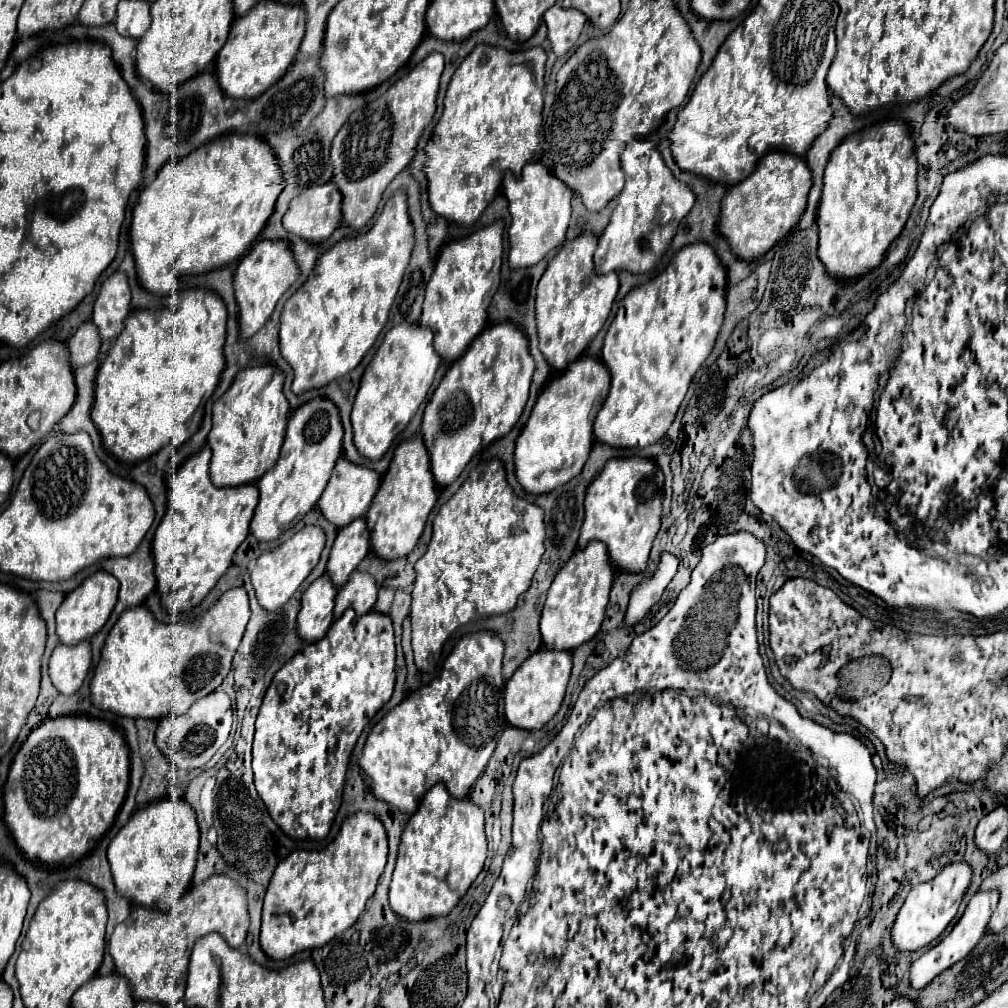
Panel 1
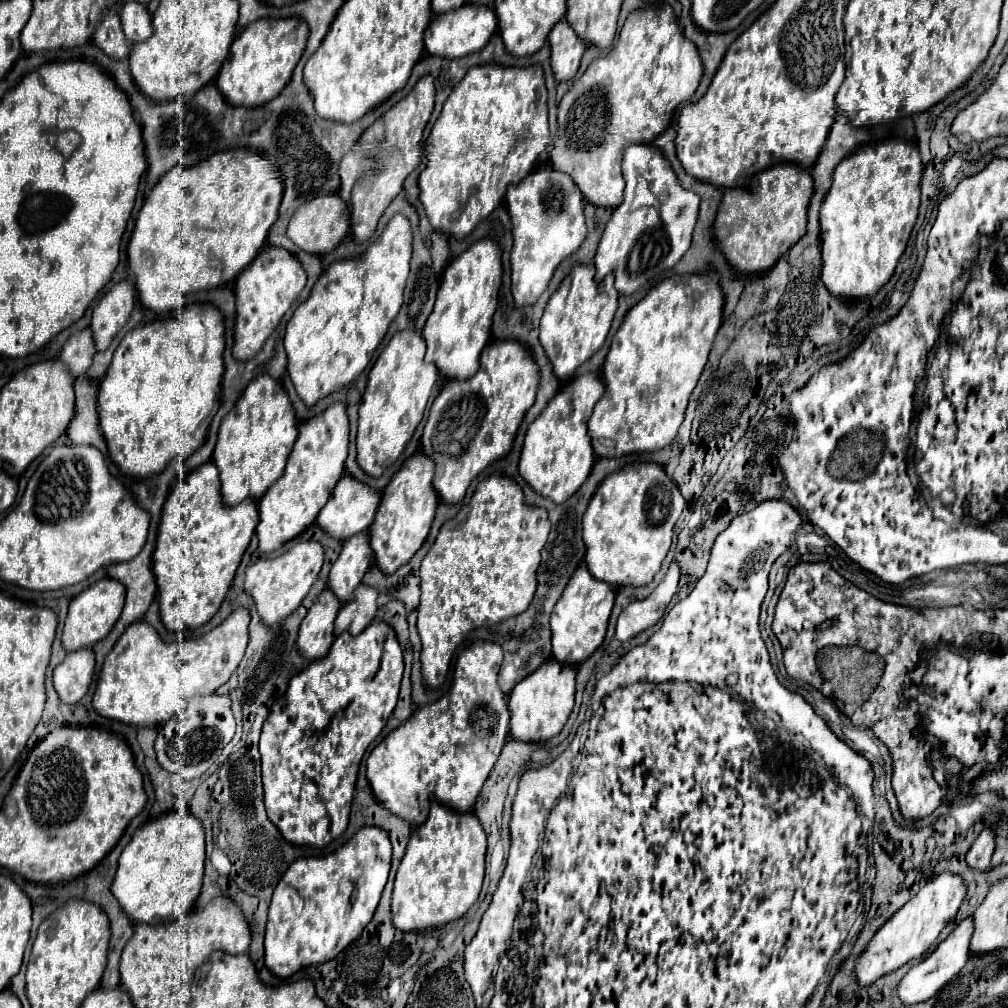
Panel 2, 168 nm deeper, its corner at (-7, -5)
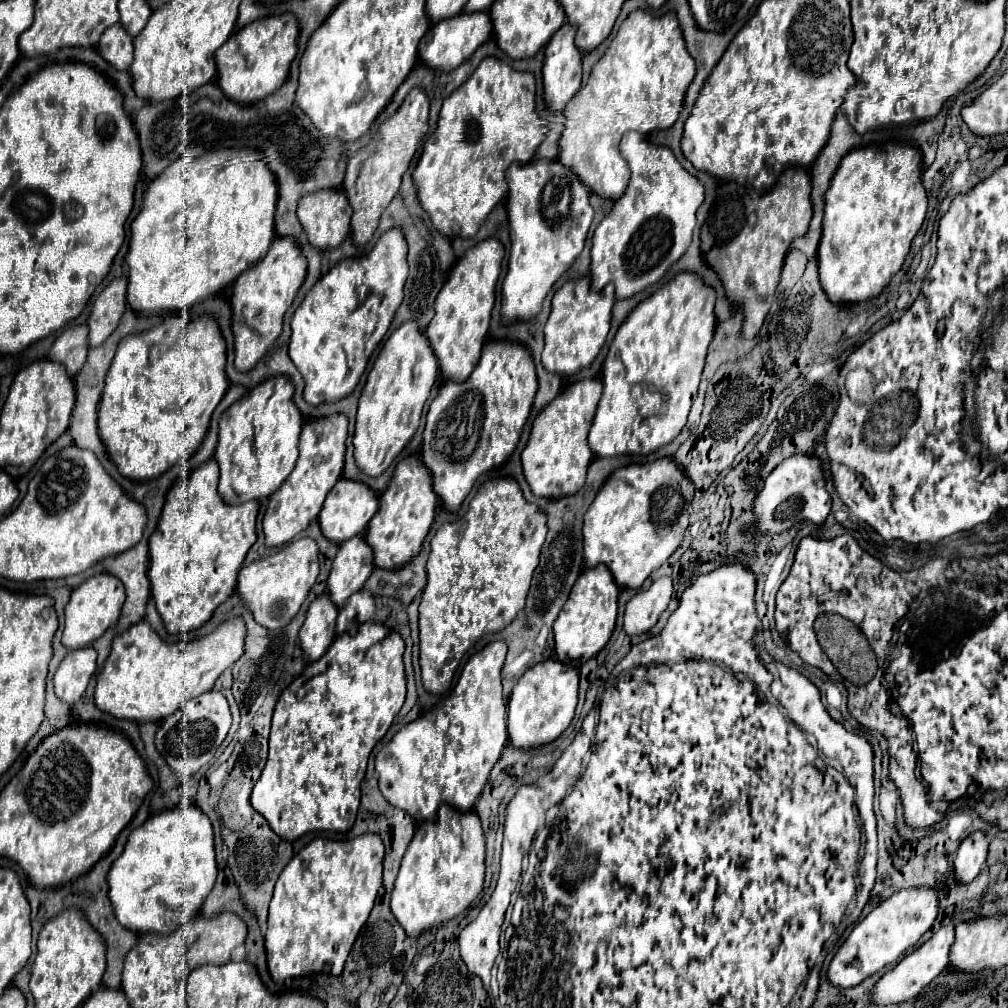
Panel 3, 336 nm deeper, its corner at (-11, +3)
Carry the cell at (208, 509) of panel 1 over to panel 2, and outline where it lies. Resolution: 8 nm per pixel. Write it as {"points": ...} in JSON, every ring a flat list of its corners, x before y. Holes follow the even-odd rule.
{"points":[[213,461,203,463,184,478,172,488,163,507,153,553,161,621,171,631,195,629,217,613,259,523,259,509,253,499,245,499,237,507,221,501,219,471]]}

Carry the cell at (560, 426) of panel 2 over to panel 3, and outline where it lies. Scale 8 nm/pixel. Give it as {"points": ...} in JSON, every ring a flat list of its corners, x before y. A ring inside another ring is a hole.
{"points":[[581,379,555,397,545,411,535,419,527,447,523,449,523,473,535,497,557,499,561,495,577,493,593,461,593,453,587,443,587,433,601,399,603,385,599,379]]}

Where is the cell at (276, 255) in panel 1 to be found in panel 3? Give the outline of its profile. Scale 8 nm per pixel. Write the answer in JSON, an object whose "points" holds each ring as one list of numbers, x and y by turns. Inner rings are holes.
{"points":[[277,237,265,259,239,275,231,295,231,329,235,335,235,367,237,371,249,371,269,351,273,341,281,333,283,315,291,307,299,287,307,275,307,259,297,243,289,237]]}

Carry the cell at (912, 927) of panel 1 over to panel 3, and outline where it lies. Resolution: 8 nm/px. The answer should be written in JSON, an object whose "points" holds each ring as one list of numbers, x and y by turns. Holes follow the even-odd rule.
{"points":[[919,887,919,889,901,889,891,895,887,901,877,905,845,939,845,943,835,953,829,963,827,979,839,987,855,987,865,981,869,975,881,971,885,965,895,963,907,949,911,949,925,931,931,929,939,911,937,891]]}

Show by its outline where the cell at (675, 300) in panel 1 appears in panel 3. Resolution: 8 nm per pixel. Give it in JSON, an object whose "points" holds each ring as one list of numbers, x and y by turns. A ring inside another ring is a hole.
{"points":[[679,273,673,281,641,301,623,321,603,363,603,397,589,431,589,447,597,457,617,455,649,455,659,447,669,445,687,423,697,387,701,381,707,347,715,331,715,291,709,289,697,275]]}

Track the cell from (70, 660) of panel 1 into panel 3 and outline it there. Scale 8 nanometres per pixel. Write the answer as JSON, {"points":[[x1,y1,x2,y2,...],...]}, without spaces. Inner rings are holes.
{"points":[[93,647,69,651,53,677,55,695,69,705,77,703,83,697,91,675,97,669,95,661,97,661,97,651]]}

